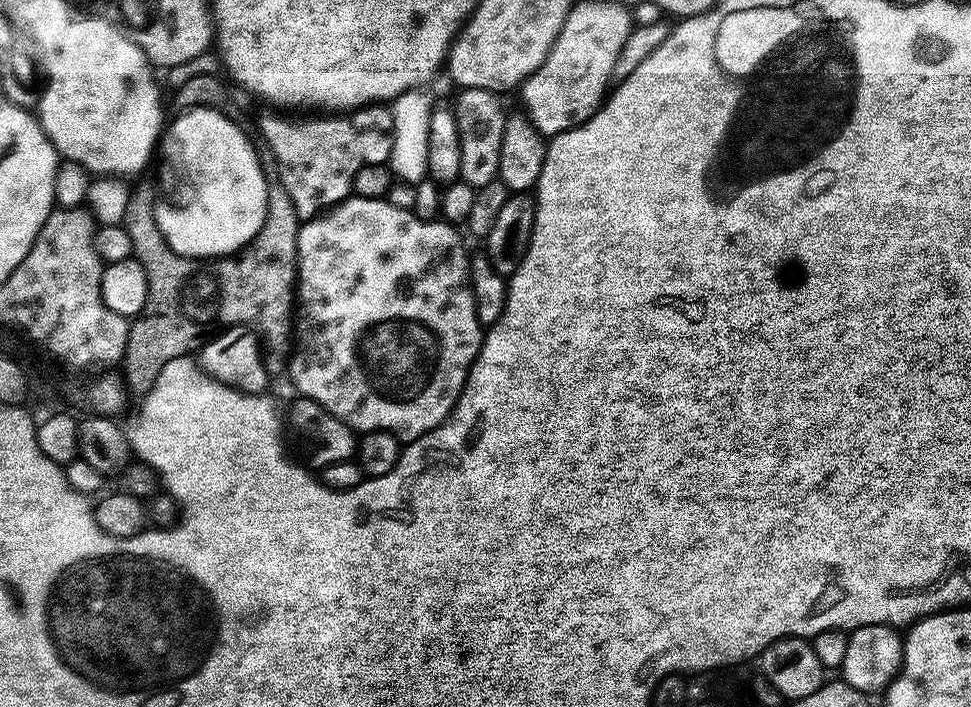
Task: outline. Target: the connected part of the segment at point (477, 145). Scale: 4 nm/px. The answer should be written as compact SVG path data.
M466 88L459 94L454 115L460 135L460 180L478 189L499 177L506 111L500 105L501 97L487 88Z

